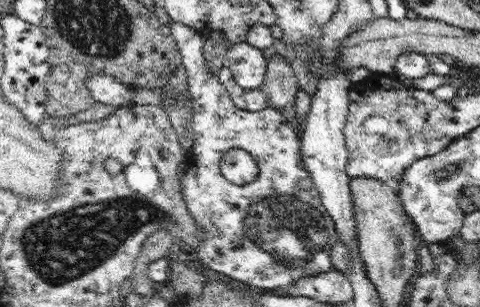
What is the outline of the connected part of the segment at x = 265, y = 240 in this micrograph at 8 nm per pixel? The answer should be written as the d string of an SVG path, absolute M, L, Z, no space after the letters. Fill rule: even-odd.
M173 21L170 30L187 72L189 97L194 109L192 151L188 155L186 170L180 176L180 186L189 212L198 227L206 232L206 239L196 249L199 260L209 269L238 280L239 283L263 289L277 284L289 286L301 279L329 272L333 269L330 258L338 234L335 222L323 206L320 193L305 167L300 152L300 138L279 111L268 103L265 109L254 112L234 106L230 93L218 82L216 74L206 68L202 52L206 40L198 30ZM231 148L248 151L256 161L258 174L251 183L235 185L222 175L220 162L224 153Z

